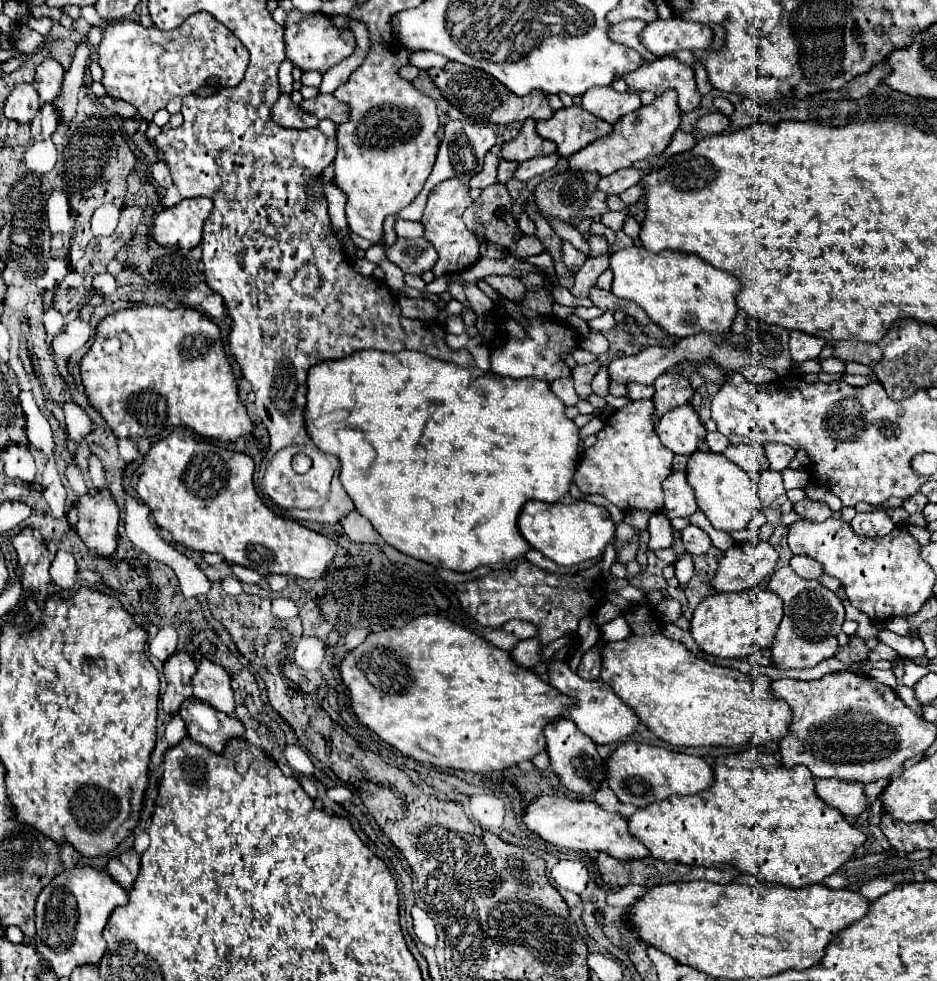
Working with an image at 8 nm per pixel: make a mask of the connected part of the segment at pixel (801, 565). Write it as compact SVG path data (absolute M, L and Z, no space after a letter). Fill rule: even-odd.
M792 556L790 560L790 566L794 568L794 572L802 578L810 578L810 580L816 580L820 574L822 574L822 566L812 560L810 556Z

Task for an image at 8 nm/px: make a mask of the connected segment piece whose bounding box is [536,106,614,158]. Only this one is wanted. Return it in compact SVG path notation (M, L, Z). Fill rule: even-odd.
M580 106L560 108L552 118L536 122L536 132L546 140L556 142L562 158L568 158L590 142L606 136L612 128L612 124L606 124L606 120L586 112Z

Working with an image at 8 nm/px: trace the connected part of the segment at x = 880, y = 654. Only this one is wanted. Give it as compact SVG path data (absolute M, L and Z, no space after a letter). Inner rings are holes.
M882 642L868 652L868 660L876 662L876 660L894 660L896 658L896 652L890 648L890 646L884 646Z

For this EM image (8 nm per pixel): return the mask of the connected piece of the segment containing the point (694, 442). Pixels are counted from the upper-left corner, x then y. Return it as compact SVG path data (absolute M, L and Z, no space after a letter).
M682 404L660 416L654 430L668 450L684 456L694 454L706 436L706 428L690 404Z

